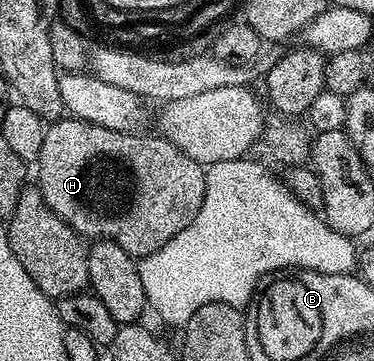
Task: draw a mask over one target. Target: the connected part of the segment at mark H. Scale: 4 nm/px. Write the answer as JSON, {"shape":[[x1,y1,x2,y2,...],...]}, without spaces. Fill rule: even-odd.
{"shape":[[60,118,45,129,43,150,35,162,36,187,41,196,82,238,96,242,114,240,127,254,135,258,149,256,159,250,179,230,187,230,199,214,205,197,205,168,195,158,187,158,179,146,175,146,160,134,145,136,135,132,116,132,107,126,95,126,86,120]]}

